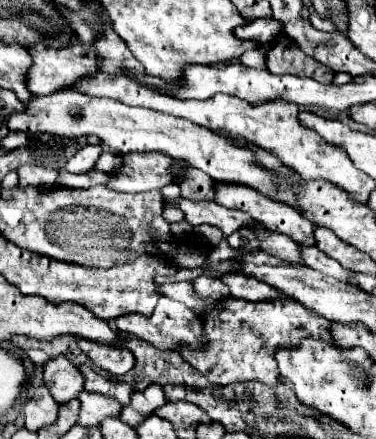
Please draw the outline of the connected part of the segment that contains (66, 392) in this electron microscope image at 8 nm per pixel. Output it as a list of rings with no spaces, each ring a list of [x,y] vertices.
[[[57,356],[43,366],[43,384],[59,404],[77,398],[83,390],[83,382],[85,378],[79,368],[75,368],[65,356]]]

